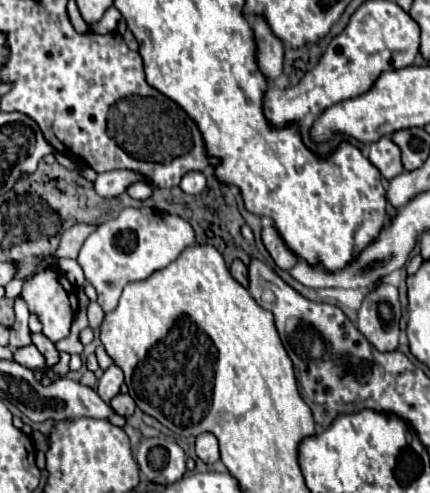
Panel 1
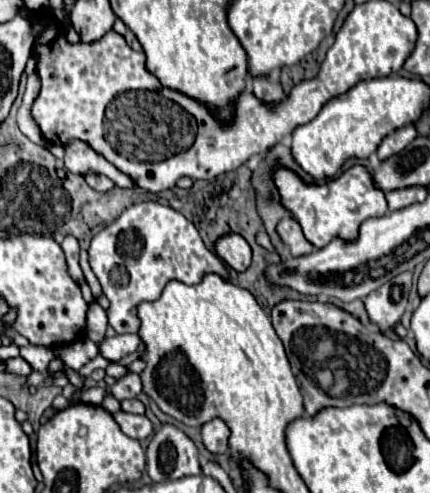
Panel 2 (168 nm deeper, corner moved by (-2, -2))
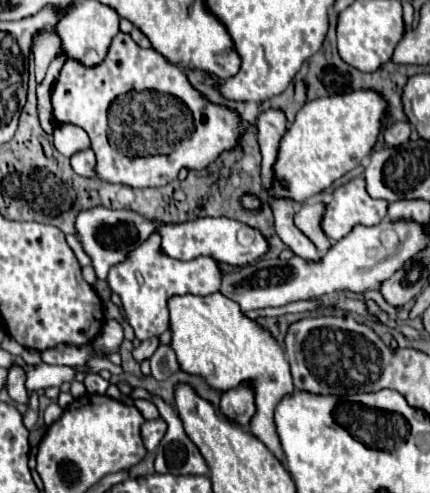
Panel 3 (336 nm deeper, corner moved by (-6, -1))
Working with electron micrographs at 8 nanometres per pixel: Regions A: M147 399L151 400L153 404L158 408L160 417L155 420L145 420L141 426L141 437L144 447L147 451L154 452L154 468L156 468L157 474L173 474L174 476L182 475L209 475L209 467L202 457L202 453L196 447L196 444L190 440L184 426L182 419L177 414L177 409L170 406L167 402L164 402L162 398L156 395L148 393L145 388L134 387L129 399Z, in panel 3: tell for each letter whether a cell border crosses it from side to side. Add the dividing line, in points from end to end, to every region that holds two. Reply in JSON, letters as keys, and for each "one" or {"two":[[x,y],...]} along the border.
{"A":{"two":[[160,417],[163,419],[166,428],[154,451]]}}

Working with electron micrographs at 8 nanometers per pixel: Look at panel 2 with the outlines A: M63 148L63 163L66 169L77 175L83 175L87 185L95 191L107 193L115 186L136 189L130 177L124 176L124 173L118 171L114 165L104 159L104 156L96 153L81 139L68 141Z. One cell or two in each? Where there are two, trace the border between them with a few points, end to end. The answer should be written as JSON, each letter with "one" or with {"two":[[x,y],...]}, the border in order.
{"A":{"two":[[83,175],[89,171],[100,172],[107,176],[114,186]]}}

